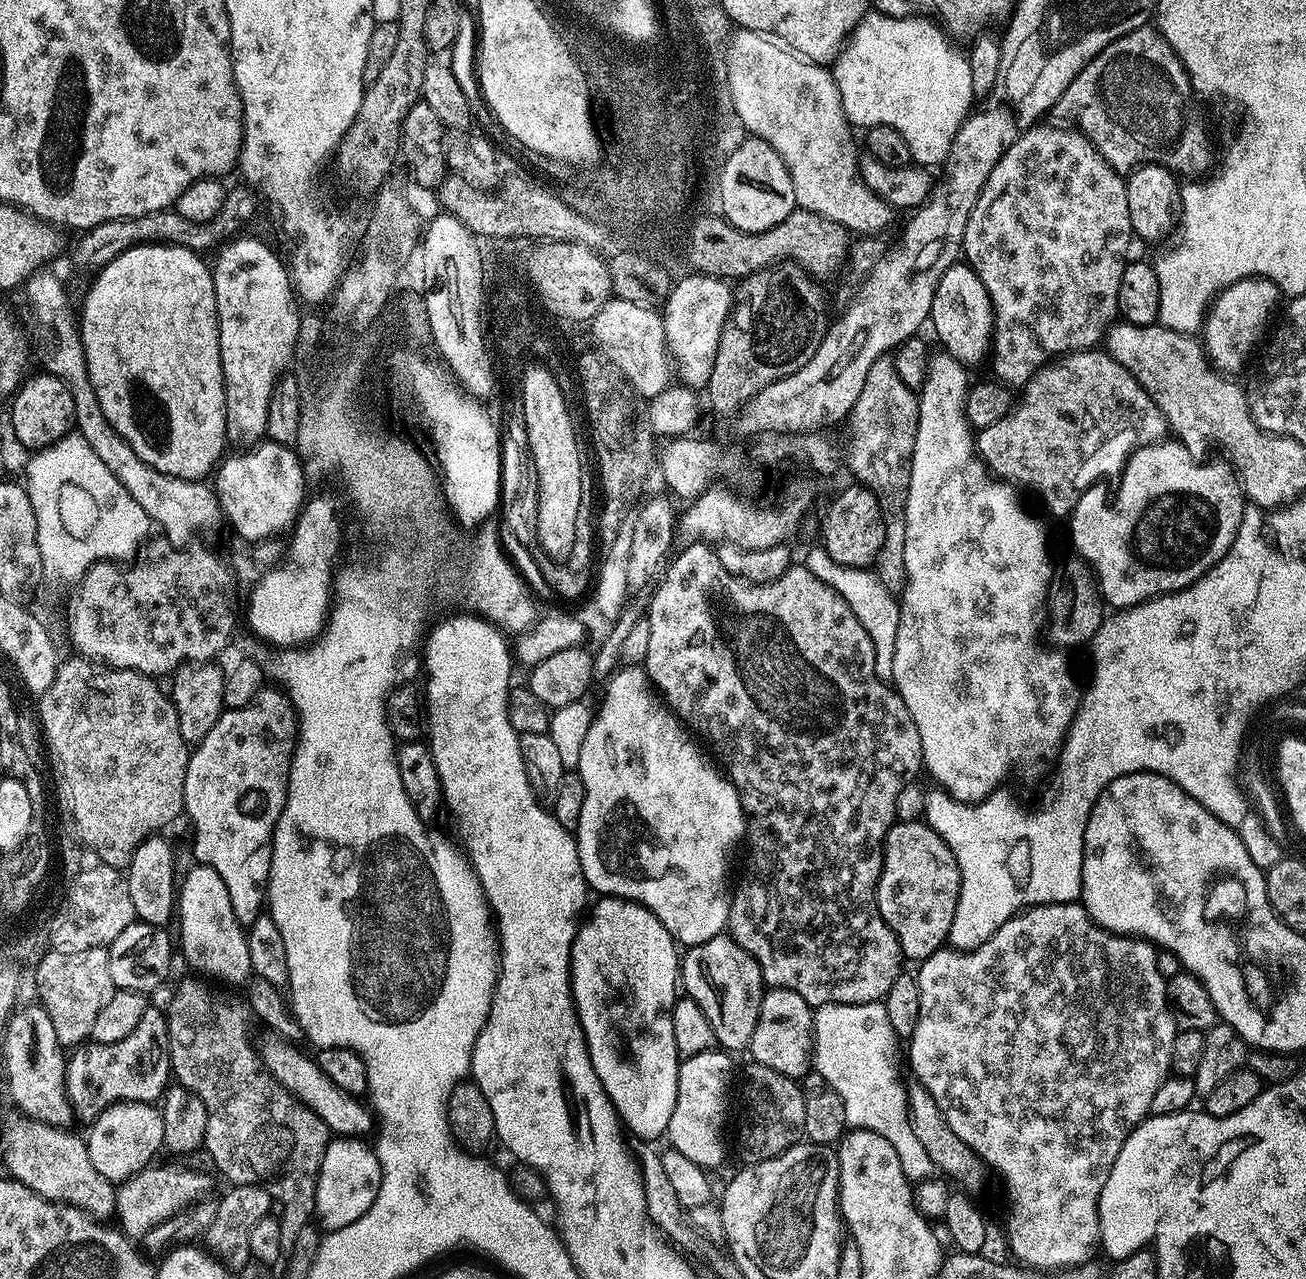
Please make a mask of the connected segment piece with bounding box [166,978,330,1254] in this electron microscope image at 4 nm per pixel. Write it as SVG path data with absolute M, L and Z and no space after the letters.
M184 978L179 981L180 984L172 992L172 1001L166 1007L166 1015L168 1018L168 1045L170 1046L170 1058L172 1059L172 1076L184 1087L189 1088L194 1094L198 1094L198 1098L202 1098L202 1102L206 1102L206 1138L204 1139L204 1149L210 1154L210 1158L214 1158L216 1163L216 1172L224 1175L228 1179L229 1185L238 1184L257 1184L265 1188L273 1199L277 1199L286 1206L286 1212L283 1220L280 1221L282 1226L282 1250L285 1254L291 1254L294 1250L294 1242L298 1242L298 1230L302 1230L308 1224L313 1223L314 1213L316 1210L316 1187L318 1186L318 1178L320 1177L320 1167L322 1160L326 1154L326 1146L330 1139L328 1128L322 1122L322 1118L318 1118L318 1114L314 1114L314 1110L310 1110L298 1098L294 1098L281 1086L273 1076L264 1068L264 1061L258 1048L252 1045L252 1024L254 1025L254 1015L252 1008L248 1004L247 999L243 995L231 996L231 991L221 990L219 987L213 986L211 983L205 982L200 978L192 978L196 980L188 980Z

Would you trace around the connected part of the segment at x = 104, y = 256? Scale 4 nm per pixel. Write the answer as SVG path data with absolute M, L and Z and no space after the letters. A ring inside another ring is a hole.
M231 189L225 195L222 210L218 214L214 214L214 218L210 218L210 222L190 222L190 218L182 218L182 214L178 214L174 210L151 212L150 214L142 214L138 218L102 222L77 235L80 237L77 238L76 245L72 248L72 268L76 272L88 276L87 278L92 278L126 250L135 248L138 244L153 242L178 244L181 248L189 248L190 251L201 254L215 253L217 249L227 244L241 231L236 220L244 220L253 214L254 210L249 206L251 195L246 194Z

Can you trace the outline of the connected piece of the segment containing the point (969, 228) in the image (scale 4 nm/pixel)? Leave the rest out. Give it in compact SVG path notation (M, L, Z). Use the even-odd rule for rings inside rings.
M1033 126L1028 129L1027 132L1021 134L1018 138L1018 142L1009 144L1004 149L1002 158L998 162L998 166L994 166L994 170L990 170L990 178L986 182L986 186L982 190L982 194L978 198L978 202L974 206L974 210L970 214L970 222L966 222L966 234L964 235L964 250L962 253L963 259L966 261L968 267L973 268L978 274L978 278L982 282L982 286L986 286L988 291L988 297L992 303L992 314L994 317L994 327L992 330L992 346L990 349L990 361L992 360L992 372L991 374L1001 385L1011 386L1010 384L1024 384L1031 376L1035 377L1039 373L1040 369L1045 367L1046 360L1044 360L1044 352L1051 358L1060 358L1065 354L1071 354L1073 352L1082 352L1085 350L1092 350L1097 347L1096 344L1105 339L1106 333L1111 329L1114 321L1117 319L1118 313L1116 307L1118 306L1118 286L1122 282L1122 270L1126 263L1126 257L1129 255L1128 247L1131 246L1132 240L1134 241L1134 233L1130 226L1130 206L1126 206L1126 180L1121 173L1117 172L1116 169L1109 166L1104 161L1104 156L1097 148L1091 144L1085 136L1081 135L1080 132L1075 130L1067 130L1062 126L1052 126L1056 128L1040 128L1041 126Z

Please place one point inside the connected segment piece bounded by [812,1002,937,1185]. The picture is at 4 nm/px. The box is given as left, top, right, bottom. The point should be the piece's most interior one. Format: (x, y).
(854, 1047)

